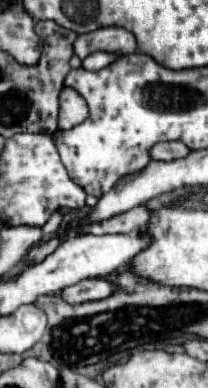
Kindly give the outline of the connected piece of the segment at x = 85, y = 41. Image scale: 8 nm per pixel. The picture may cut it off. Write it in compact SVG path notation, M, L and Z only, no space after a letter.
M101 27L93 33L79 35L77 41L73 43L75 55L79 59L85 59L93 51L107 51L107 53L117 53L117 55L127 55L137 49L135 37L131 31L123 27Z

